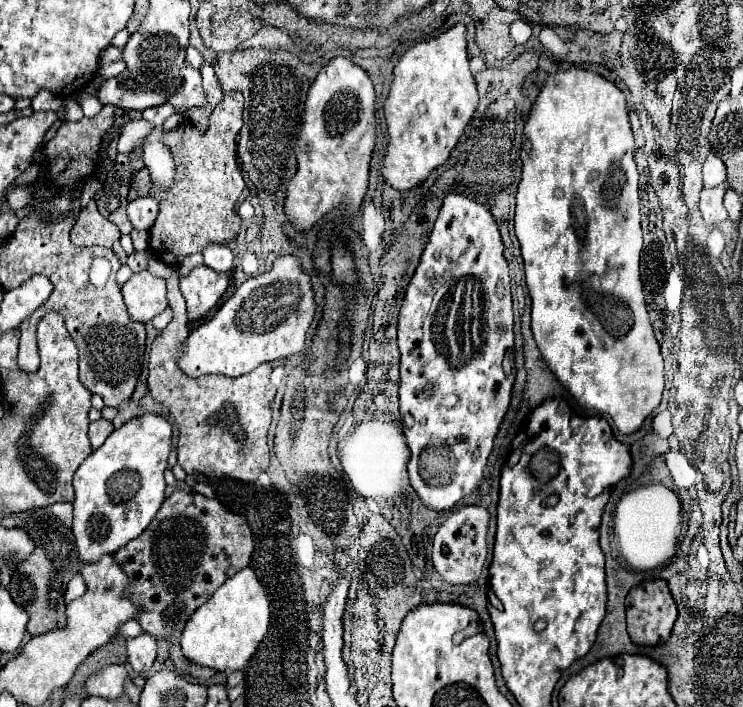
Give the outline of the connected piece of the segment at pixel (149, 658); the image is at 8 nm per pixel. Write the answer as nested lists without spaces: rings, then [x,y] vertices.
[[[142,633],[140,637],[128,639],[126,647],[128,647],[128,663],[132,665],[132,669],[138,673],[148,673],[156,659],[156,637]]]

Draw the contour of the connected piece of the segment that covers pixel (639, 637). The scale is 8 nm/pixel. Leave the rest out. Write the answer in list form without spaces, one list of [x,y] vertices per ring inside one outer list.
[[[648,581],[634,587],[626,597],[626,619],[628,619],[628,635],[636,645],[658,645],[670,639],[670,631],[676,621],[676,603],[670,595],[666,581]]]

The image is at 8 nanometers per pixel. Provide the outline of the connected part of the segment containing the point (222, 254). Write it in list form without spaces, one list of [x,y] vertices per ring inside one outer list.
[[[208,243],[202,249],[202,257],[208,267],[212,267],[214,271],[220,271],[220,273],[230,271],[234,267],[232,251],[230,251],[230,247],[226,247],[222,243]]]

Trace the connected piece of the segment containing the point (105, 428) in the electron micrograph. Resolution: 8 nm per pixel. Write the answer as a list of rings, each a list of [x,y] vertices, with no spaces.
[[[98,419],[98,421],[90,423],[90,431],[88,431],[88,435],[90,435],[90,445],[92,445],[92,449],[98,449],[98,447],[106,441],[106,437],[108,437],[112,431],[114,431],[112,421]]]

